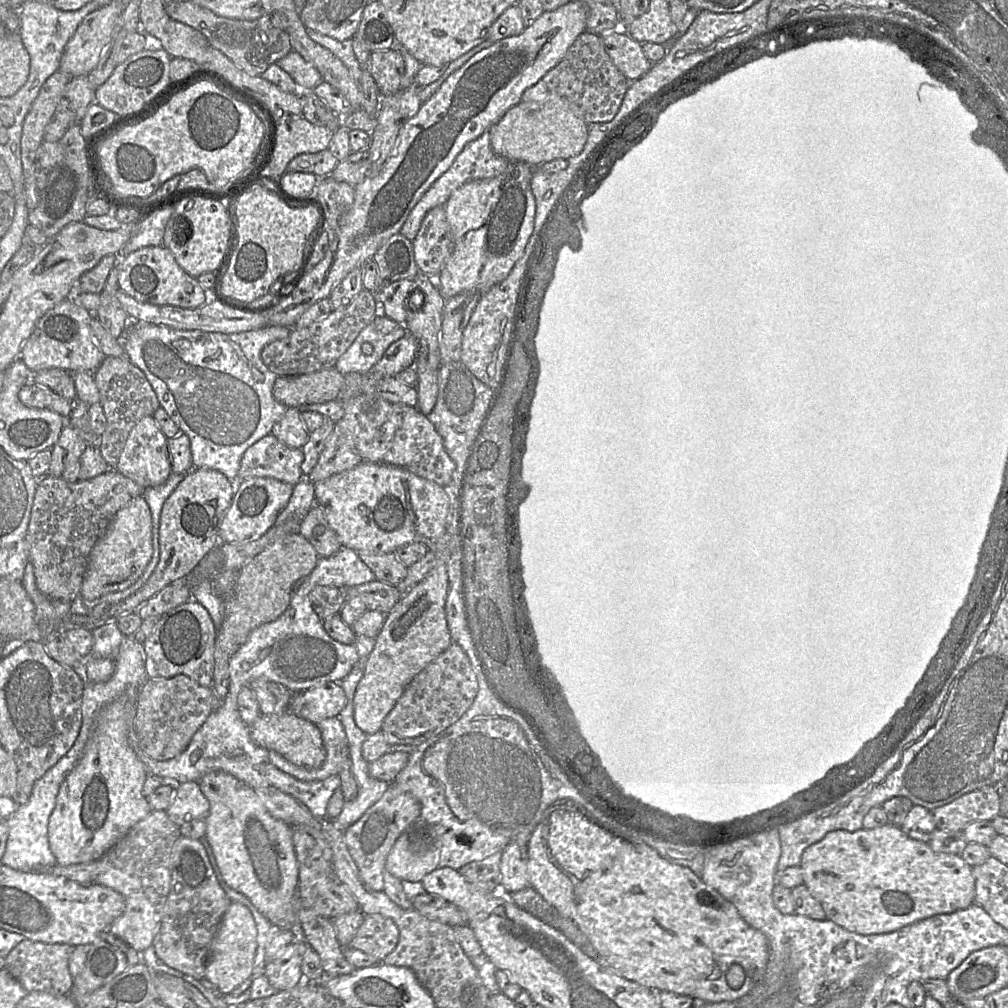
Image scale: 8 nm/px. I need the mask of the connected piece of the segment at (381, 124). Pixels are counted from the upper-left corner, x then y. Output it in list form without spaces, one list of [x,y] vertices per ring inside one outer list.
[[[413,85],[396,94],[381,97],[377,110],[377,125],[370,133],[371,169],[368,176],[376,176],[391,152],[403,125],[414,117],[422,104],[420,87]]]

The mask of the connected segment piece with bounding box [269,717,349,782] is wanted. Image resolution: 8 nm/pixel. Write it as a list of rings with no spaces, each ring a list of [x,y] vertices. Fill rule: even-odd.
[[[329,717],[318,722],[322,741],[326,749],[323,764],[316,769],[297,766],[274,750],[269,750],[270,762],[279,770],[301,781],[325,780],[338,775],[349,755],[348,740],[343,725],[338,717]]]

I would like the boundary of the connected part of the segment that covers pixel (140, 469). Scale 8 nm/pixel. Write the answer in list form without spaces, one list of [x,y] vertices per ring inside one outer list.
[[[146,416],[130,431],[114,468],[144,489],[157,487],[163,484],[172,473],[167,443],[167,437],[163,434],[153,416]]]

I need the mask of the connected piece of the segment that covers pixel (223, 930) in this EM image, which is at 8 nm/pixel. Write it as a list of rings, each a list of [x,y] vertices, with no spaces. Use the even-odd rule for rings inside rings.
[[[231,902],[212,941],[205,979],[216,985],[221,995],[228,995],[234,988],[252,977],[256,949],[257,929],[251,912],[246,906]]]

